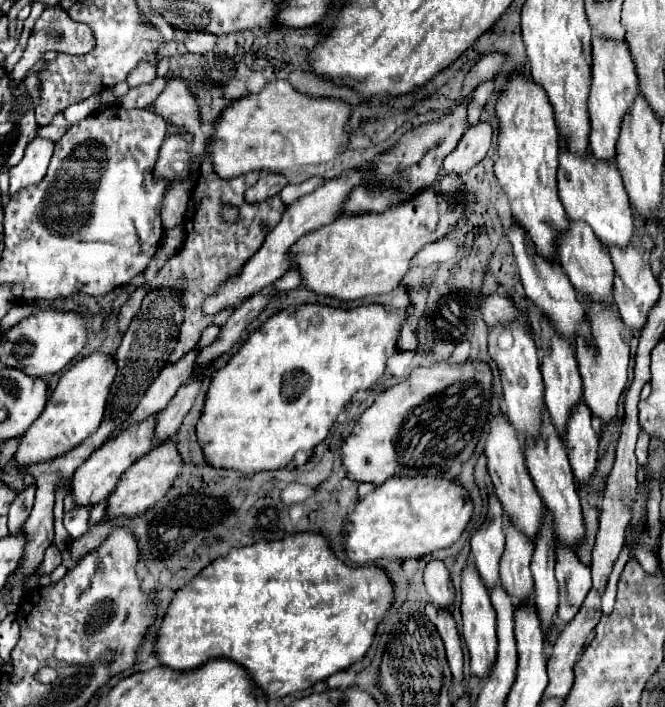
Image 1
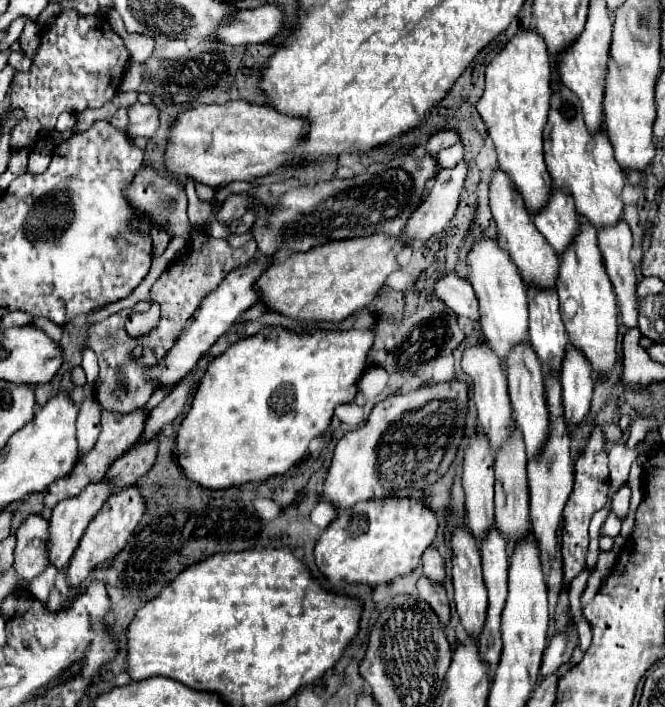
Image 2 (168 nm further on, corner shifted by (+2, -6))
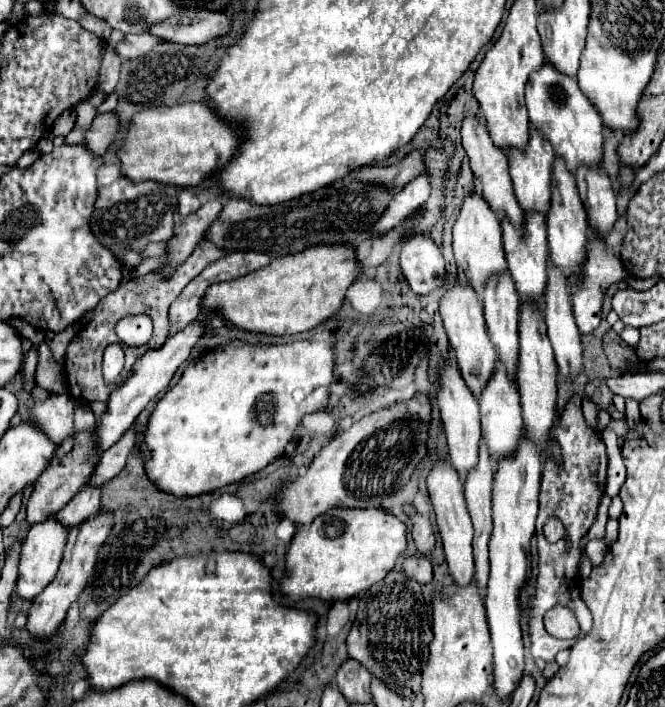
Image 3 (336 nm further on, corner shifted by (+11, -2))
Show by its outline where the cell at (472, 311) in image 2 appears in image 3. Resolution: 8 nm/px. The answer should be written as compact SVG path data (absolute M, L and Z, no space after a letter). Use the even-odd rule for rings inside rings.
M407 234L401 248L401 268L417 296L423 296L439 286L445 274L445 262L441 250L429 234Z

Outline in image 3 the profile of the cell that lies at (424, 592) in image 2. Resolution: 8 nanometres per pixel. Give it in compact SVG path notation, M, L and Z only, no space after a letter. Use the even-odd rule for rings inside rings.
M413 554L413 556L407 556L405 562L403 562L403 568L405 568L405 574L409 578L415 578L419 584L427 584L431 582L433 578L433 572L431 572L431 562L425 554Z

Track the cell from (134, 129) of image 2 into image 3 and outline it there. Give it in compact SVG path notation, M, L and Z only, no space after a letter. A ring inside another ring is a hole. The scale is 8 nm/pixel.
M97 114L85 132L83 144L97 156L105 154L107 148L117 140L117 118L113 114Z

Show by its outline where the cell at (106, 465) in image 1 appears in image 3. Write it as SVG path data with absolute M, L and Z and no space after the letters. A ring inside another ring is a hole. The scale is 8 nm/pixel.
M47 518L45 522L33 524L29 528L29 534L21 548L21 558L19 558L19 576L17 576L17 588L15 588L17 598L33 600L55 578L63 556L65 540L67 540L67 530L55 518Z

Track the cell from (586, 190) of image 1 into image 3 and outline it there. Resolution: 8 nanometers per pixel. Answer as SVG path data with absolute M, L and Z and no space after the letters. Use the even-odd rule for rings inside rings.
M549 62L541 70L533 72L525 90L529 122L541 130L543 136L553 144L553 150L567 162L567 168L575 172L577 166L599 166L603 160L603 122L597 108L585 98L575 78L557 72Z

